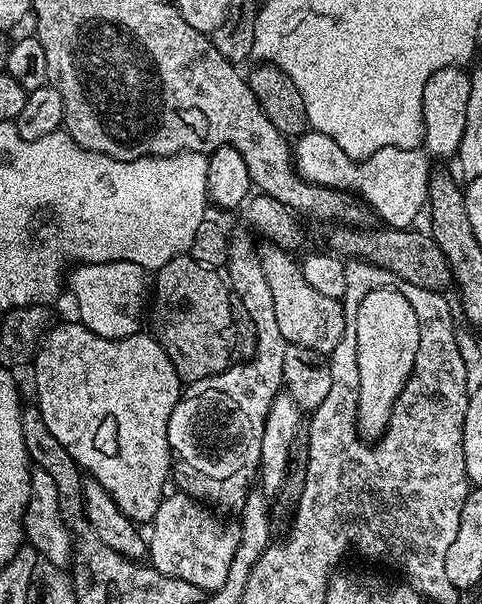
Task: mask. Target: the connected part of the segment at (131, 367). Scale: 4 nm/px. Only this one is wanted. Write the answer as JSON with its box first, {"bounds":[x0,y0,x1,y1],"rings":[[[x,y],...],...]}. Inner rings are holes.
{"bounds":[33,322,181,526],"rings":[[[78,322],[58,324],[56,323],[44,336],[33,361],[36,396],[34,396],[34,399],[39,405],[41,418],[45,418],[45,426],[49,426],[53,438],[57,438],[57,442],[61,442],[61,446],[65,446],[65,450],[73,457],[77,467],[88,477],[96,479],[112,496],[113,502],[120,508],[121,514],[127,515],[131,521],[139,526],[146,525],[155,519],[157,506],[162,502],[165,495],[163,487],[169,484],[169,477],[172,475],[171,446],[167,437],[167,427],[169,426],[169,414],[173,414],[173,406],[177,406],[181,395],[181,381],[177,370],[173,370],[173,362],[169,362],[169,354],[165,354],[165,350],[156,342],[154,335],[136,334],[120,340],[110,340],[93,334],[86,326]]]}

